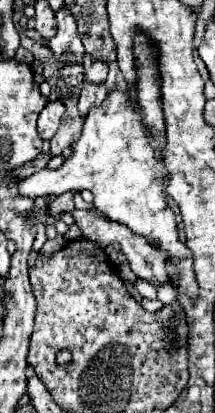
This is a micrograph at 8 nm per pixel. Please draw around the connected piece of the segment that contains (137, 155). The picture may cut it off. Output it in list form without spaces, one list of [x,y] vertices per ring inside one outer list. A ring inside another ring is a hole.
[[[144,31],[134,33],[134,57],[136,57],[136,97],[132,99],[128,93],[120,91],[114,87],[104,103],[92,105],[92,109],[86,115],[86,121],[82,125],[78,141],[72,145],[72,157],[64,161],[64,165],[56,171],[52,169],[42,169],[34,173],[32,177],[20,179],[18,181],[18,191],[30,199],[36,197],[48,197],[48,195],[62,195],[66,191],[82,191],[88,189],[94,193],[94,205],[100,209],[106,217],[120,221],[122,225],[128,225],[136,235],[142,237],[154,237],[158,239],[158,249],[166,251],[166,255],[172,259],[172,263],[180,271],[180,283],[174,287],[172,281],[156,287],[158,289],[158,299],[172,303],[180,293],[186,293],[190,297],[198,295],[198,285],[192,269],[192,253],[188,253],[188,247],[180,243],[178,239],[178,223],[176,215],[166,203],[166,181],[168,181],[168,171],[164,169],[162,161],[162,149],[164,149],[164,113],[162,113],[162,99],[160,99],[160,71],[156,65],[156,47],[150,43],[150,37]],[[134,105],[140,109],[136,111]]]

